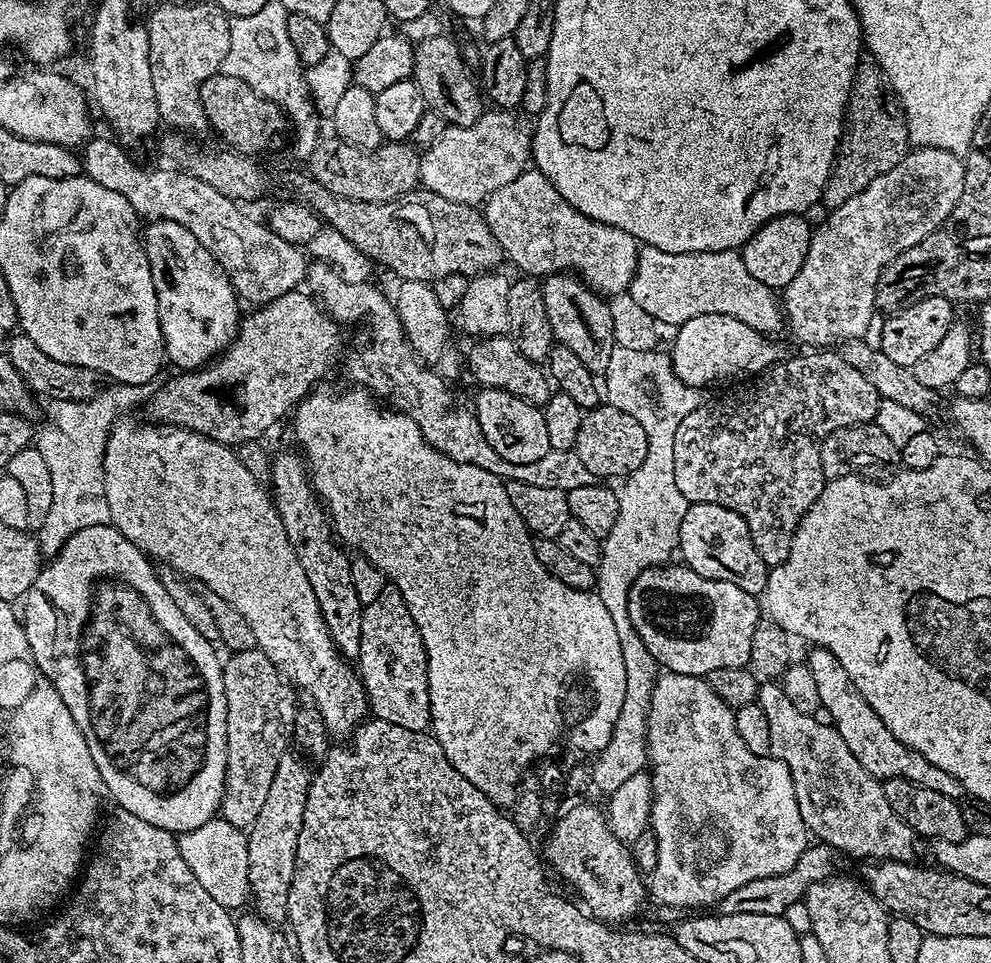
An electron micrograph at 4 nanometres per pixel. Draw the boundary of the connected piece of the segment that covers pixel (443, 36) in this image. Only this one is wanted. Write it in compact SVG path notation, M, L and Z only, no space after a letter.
M446 32L428 36L417 43L414 79L429 107L443 113L449 125L474 126L486 111L486 102L477 81L475 84L459 46Z

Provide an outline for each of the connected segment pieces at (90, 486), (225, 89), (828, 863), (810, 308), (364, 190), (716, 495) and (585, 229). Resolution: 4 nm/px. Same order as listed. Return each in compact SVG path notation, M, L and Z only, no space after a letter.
M163 377L140 384L111 383L86 401L53 400L48 406L50 420L36 436L36 447L53 479L53 505L42 526L36 530L43 557L54 558L78 530L111 523L106 499L104 460L106 442L116 423L132 404L145 405L164 385Z
M224 71L214 73L210 78L206 78L206 82L202 82L200 87L200 101L204 107L204 113L208 119L211 131L216 131L221 136L223 143L227 147L250 157L255 157L256 152L264 152L276 140L276 135L283 128L286 128L286 113L279 104L275 104L272 100L266 99L262 94L258 94L246 82L242 82L242 78L237 76L228 76Z
M819 842L809 843L807 850L798 858L798 862L786 874L770 874L770 878L754 878L754 882L746 882L746 886L738 886L738 890L730 890L726 898L722 898L718 905L721 916L730 914L770 914L783 916L785 910L794 903L803 901L808 895L810 886L820 884L831 876L837 875L836 859L838 853L829 844Z
M913 147L908 155L902 158L902 162L898 162L898 166L894 166L894 170L886 170L886 174L878 174L878 178L874 178L874 182L870 182L870 186L866 190L862 190L862 194L854 194L854 198L842 202L842 206L831 209L827 213L828 217L825 218L824 225L813 231L810 250L806 254L806 262L802 262L802 270L798 270L794 282L790 282L787 288L783 289L782 308L786 313L786 328L789 328L802 343L808 344L804 346L836 346L836 343L839 345L841 342L867 337L868 327L872 324L872 315L877 315L878 312L876 288L880 285L880 276L884 273L885 266L894 262L894 258L898 258L898 254L902 254L910 246L918 246L918 242L922 242L922 238L934 234L934 230L943 226L946 218L954 210L954 206L958 206L958 198L962 198L965 171L965 161L955 152L946 148Z
M339 138L317 140L306 168L312 177L336 196L362 202L386 202L413 191L420 184L421 153L412 142L382 142L377 148L360 148Z
M808 350L805 352L808 352L805 356L792 356L789 360L788 357L781 359L779 364L759 373L755 378L733 387L736 388L733 392L728 392L725 396L718 397L717 400L709 399L707 402L699 404L690 414L686 414L686 418L682 418L682 426L678 426L678 434L674 434L674 482L678 482L678 490L682 490L682 494L688 499L689 504L717 504L732 508L738 514L742 514L742 518L750 530L750 538L754 538L754 550L758 550L758 554L762 554L762 562L766 562L769 569L786 562L800 520L822 494L826 481L822 470L820 447L826 434L830 434L842 426L873 423L880 409L881 397L870 378L864 372L856 369L853 364L844 360L839 351Z
M525 170L514 182L502 186L488 197L482 211L507 259L512 259L521 273L544 278L554 272L571 272L609 297L629 291L641 245L626 230L580 212L539 170Z

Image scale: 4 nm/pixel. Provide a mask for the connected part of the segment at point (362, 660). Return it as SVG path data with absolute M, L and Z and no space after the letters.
M387 587L374 598L374 602L363 605L362 638L360 649L355 658L358 665L360 681L364 683L364 693L368 696L368 707L371 715L382 722L390 722L394 726L402 726L402 730L428 732L432 715L430 714L430 686L428 685L428 659L426 646L422 642L422 634L410 618L410 610L402 598L402 594L394 587Z

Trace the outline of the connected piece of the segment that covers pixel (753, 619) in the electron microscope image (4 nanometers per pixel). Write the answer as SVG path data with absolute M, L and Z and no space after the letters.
M683 563L647 568L630 586L630 622L661 669L707 677L710 670L742 668L750 658L754 626L762 619L757 597L714 578L702 578Z

